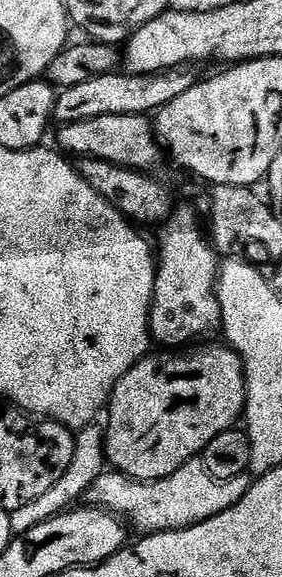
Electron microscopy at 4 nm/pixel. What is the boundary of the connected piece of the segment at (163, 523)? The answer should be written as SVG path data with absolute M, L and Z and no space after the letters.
M194 460L171 472L171 476L154 482L140 482L138 478L129 478L126 474L116 472L103 473L99 480L95 480L95 484L91 484L87 502L90 507L108 510L117 515L132 529L134 526L141 530L137 532L142 535L162 534L172 530L186 530L211 516L219 516L219 512L239 504L250 485L248 473L235 476L231 480L215 480L215 476L207 472L200 460Z

